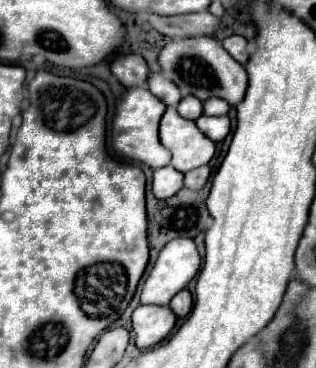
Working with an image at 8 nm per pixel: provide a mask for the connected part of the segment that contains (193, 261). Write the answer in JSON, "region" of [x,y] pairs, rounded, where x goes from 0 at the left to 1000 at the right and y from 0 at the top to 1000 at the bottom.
{"region":[[[547,649],[497,698],[472,753],[453,769],[446,823],[535,829],[541,807],[592,780],[630,742],[636,698],[611,649]]]}

